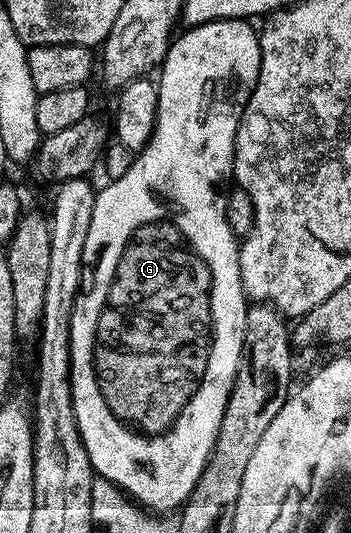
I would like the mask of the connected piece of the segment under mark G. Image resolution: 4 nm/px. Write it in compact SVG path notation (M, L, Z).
M213 20L201 24L199 28L187 27L186 33L171 43L160 65L162 77L156 80L158 113L154 132L149 142L135 155L132 166L128 166L128 174L124 174L124 178L109 181L105 185L107 188L97 189L92 206L92 226L88 226L88 239L84 241L82 289L72 310L70 327L70 386L76 426L95 473L154 514L170 514L173 508L174 511L181 509L193 494L196 482L200 482L200 474L204 474L204 466L216 446L220 422L224 418L224 410L228 406L228 398L242 361L248 297L242 289L240 278L240 244L232 226L228 226L226 217L226 197L234 175L236 130L240 126L248 98L252 98L262 61L259 33L252 25L245 20Z

